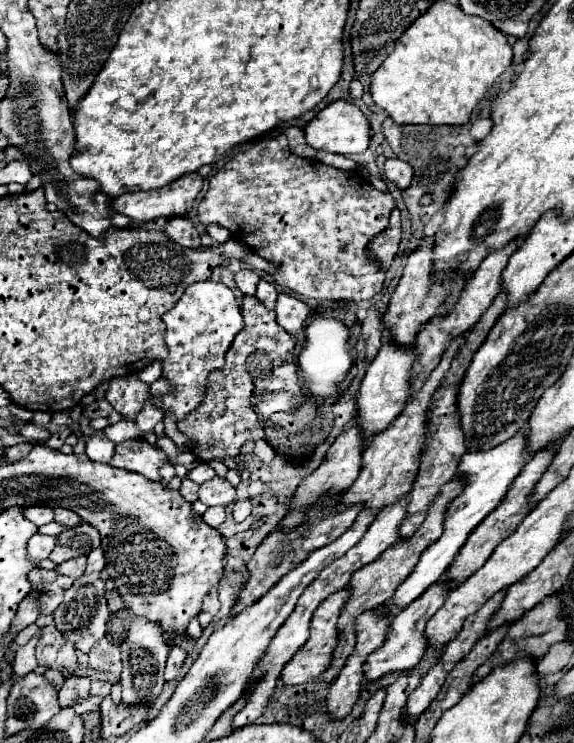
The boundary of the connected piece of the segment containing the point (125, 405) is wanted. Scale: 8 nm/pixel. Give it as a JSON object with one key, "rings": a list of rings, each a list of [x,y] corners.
{"rings":[[[136,374],[110,380],[110,388],[106,392],[106,400],[114,406],[114,410],[132,420],[142,408],[146,396],[148,396],[148,384],[138,380]]]}

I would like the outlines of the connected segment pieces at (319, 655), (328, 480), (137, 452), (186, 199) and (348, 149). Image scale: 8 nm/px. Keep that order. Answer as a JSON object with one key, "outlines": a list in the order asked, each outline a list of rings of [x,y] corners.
{"outlines":[[[[342,588],[340,592],[336,594],[330,594],[314,612],[312,616],[312,622],[310,622],[310,638],[306,640],[306,644],[292,656],[292,660],[282,668],[282,674],[280,678],[284,680],[284,684],[288,686],[294,686],[294,684],[302,684],[302,682],[310,682],[310,680],[316,680],[318,676],[322,676],[322,672],[326,672],[332,664],[332,658],[334,658],[334,650],[336,650],[336,644],[338,644],[338,628],[336,628],[336,622],[338,622],[338,616],[342,612],[342,606],[346,604],[346,600],[350,598],[350,588]]],[[[354,422],[350,428],[346,428],[334,440],[334,444],[328,448],[322,464],[310,476],[306,476],[300,482],[300,486],[298,486],[298,490],[294,494],[290,512],[282,520],[282,528],[290,528],[290,524],[298,524],[298,520],[302,520],[302,508],[306,508],[306,504],[310,504],[310,500],[316,500],[324,492],[338,494],[338,492],[344,492],[346,488],[350,488],[350,484],[354,484],[354,480],[356,480],[356,476],[360,472],[360,466],[362,466],[362,448],[364,448],[364,432],[360,432],[360,426]]],[[[136,438],[136,440],[126,440],[116,446],[110,466],[138,472],[138,474],[146,476],[148,480],[162,482],[158,470],[166,462],[168,462],[168,456],[158,446],[152,446],[150,442]]],[[[192,172],[174,180],[174,184],[168,184],[166,188],[154,192],[130,192],[126,196],[120,196],[114,200],[114,210],[140,222],[148,222],[160,216],[186,216],[200,190],[202,178]]],[[[336,100],[306,124],[304,138],[306,138],[306,144],[310,144],[314,150],[336,152],[336,154],[360,154],[370,144],[370,122],[358,110],[358,106],[346,100]]]]}

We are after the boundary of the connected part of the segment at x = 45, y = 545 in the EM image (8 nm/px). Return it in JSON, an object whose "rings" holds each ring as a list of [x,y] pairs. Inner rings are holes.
{"rings":[[[34,534],[28,540],[28,560],[30,562],[42,562],[48,558],[48,554],[52,552],[52,548],[56,546],[56,536],[42,536],[42,534]]]}

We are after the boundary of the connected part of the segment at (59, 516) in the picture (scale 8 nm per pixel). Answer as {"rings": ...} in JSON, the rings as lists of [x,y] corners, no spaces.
{"rings":[[[56,508],[56,518],[54,522],[58,522],[60,526],[78,526],[82,522],[82,518],[70,510],[64,510],[64,508]]]}

